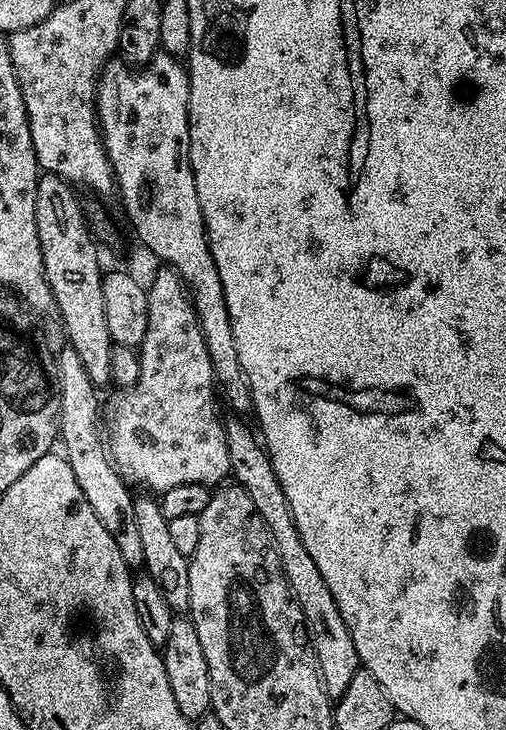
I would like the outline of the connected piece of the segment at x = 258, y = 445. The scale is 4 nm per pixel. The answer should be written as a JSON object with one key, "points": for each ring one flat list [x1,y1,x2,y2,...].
{"points":[[228,418,224,422,230,450,231,479,244,488,246,494,250,494,258,514,262,514,262,522,266,522,268,533,272,535,272,545,280,556,284,577,292,591,292,598,298,602,304,621,308,623,308,635,312,638,312,648,316,652,316,665,320,668,324,689,329,700,335,702,342,698,342,694,346,694,346,686,350,686,354,674,362,666,358,650,354,650,354,638,342,618,342,610,338,610,338,602,334,602,334,594,330,594,330,586,326,586,326,578,322,578,314,558,310,558,310,550,306,550,306,542,302,542,302,534,294,522,286,490,282,490,278,474,274,474,268,449,264,447,261,437,255,431,252,433,240,421,243,419,232,419,236,420]]}

